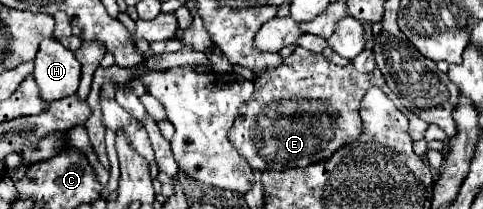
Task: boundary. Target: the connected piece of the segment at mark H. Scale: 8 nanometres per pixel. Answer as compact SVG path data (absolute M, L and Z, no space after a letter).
M43 39L35 57L35 83L43 101L69 97L79 87L81 65L57 39Z

